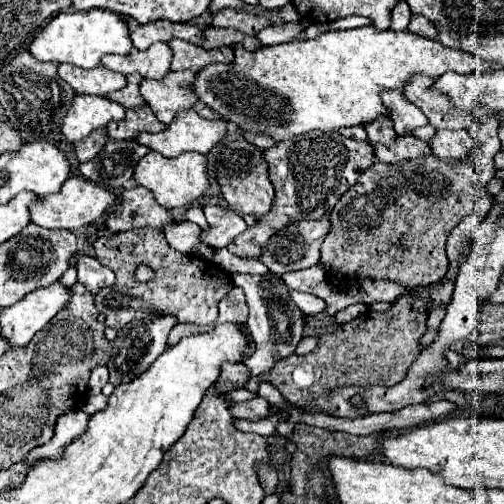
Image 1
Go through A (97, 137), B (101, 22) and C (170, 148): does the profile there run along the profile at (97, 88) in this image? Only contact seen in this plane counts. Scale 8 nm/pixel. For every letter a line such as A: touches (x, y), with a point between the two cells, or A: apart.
A: apart
B: touches (78, 65)
C: apart

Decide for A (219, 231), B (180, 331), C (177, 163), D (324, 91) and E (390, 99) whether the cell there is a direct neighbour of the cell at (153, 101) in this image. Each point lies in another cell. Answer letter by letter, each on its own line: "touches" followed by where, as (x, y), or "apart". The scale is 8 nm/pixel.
A: apart
B: apart
C: apart
D: touches (194, 86)
E: apart

